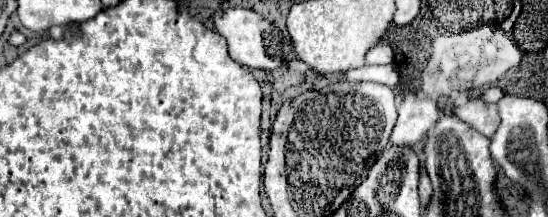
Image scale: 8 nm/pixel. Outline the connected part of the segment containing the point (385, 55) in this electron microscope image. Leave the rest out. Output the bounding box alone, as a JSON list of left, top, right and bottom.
[366,43,394,65]

